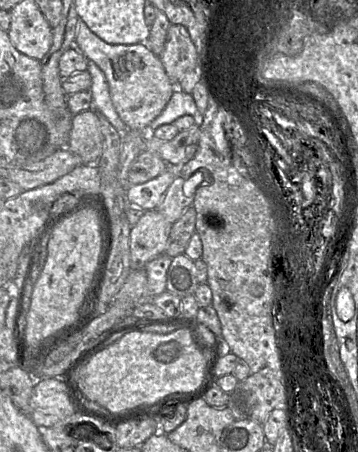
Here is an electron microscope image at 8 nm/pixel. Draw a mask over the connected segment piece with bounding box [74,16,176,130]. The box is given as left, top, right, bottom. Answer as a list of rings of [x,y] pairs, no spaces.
[[[78,16],[75,46],[103,71],[113,106],[130,130],[147,127],[165,108],[176,84],[167,76],[160,61],[147,44],[108,44],[97,37]]]

